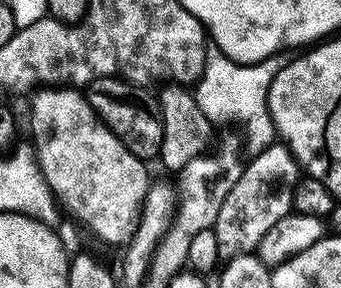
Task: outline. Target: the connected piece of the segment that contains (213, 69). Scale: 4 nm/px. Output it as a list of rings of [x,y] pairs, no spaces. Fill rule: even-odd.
[[[212,45],[206,53],[204,71],[194,84],[194,94],[202,113],[217,128],[240,127],[249,156],[256,156],[277,142],[276,126],[268,112],[268,90],[285,62],[285,56],[279,54],[257,63],[235,63]]]

